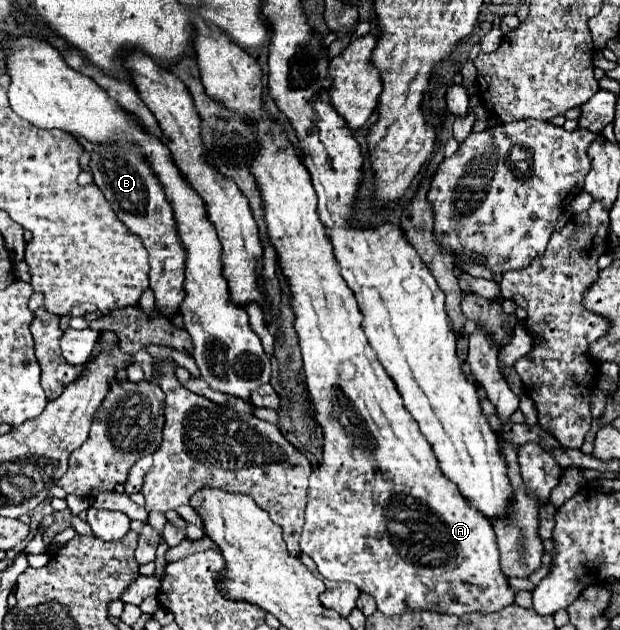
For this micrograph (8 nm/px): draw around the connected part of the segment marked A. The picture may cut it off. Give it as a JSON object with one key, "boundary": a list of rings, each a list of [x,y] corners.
{"boundary":[[[195,22],[195,50],[205,92],[221,100],[227,108],[253,120],[261,152],[253,160],[253,176],[261,188],[265,222],[271,244],[277,250],[281,270],[289,280],[291,306],[295,312],[295,330],[303,354],[303,370],[307,390],[315,408],[315,420],[323,430],[323,462],[311,472],[307,488],[305,526],[301,534],[301,552],[309,554],[317,570],[327,580],[351,582],[361,592],[375,598],[377,610],[383,614],[405,614],[417,610],[435,610],[447,614],[497,612],[513,604],[507,578],[499,568],[499,550],[495,544],[493,524],[465,502],[459,488],[441,472],[433,448],[405,408],[397,386],[383,370],[377,354],[367,342],[361,328],[361,310],[351,288],[341,276],[341,268],[333,256],[325,226],[317,214],[317,194],[311,184],[309,170],[295,156],[285,134],[275,126],[271,116],[263,112],[261,102],[261,68],[253,56],[231,42],[217,28]]]}

